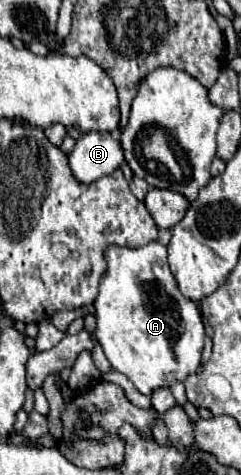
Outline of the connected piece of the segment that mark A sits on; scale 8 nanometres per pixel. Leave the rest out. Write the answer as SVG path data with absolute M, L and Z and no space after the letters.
M152 241L144 247L110 247L106 251L108 271L100 281L100 293L94 301L96 307L96 337L102 345L110 365L134 381L136 389L144 395L150 395L158 387L170 387L172 383L184 381L192 375L202 357L204 347L204 325L200 309L194 301L186 299L168 269L166 247L158 241Z

